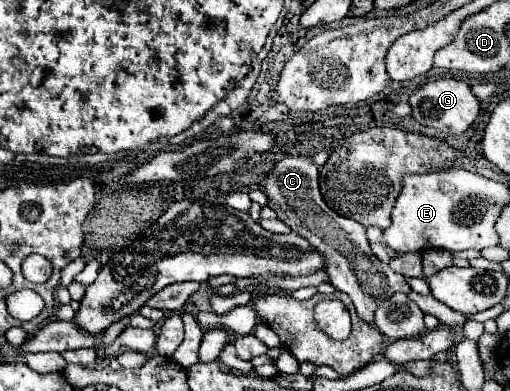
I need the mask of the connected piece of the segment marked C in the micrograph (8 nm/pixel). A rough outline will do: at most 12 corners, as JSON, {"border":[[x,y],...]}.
{"border":[[289,155],[261,189],[277,217],[325,259],[357,315],[405,277],[379,261],[365,227],[327,207],[319,167]]}

